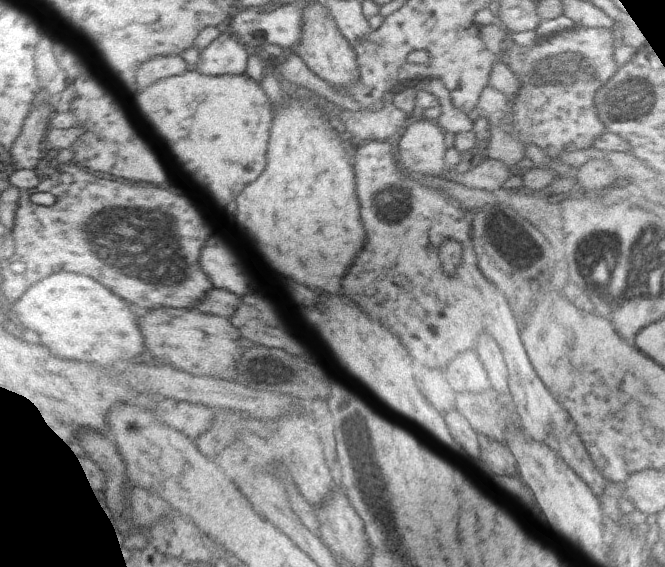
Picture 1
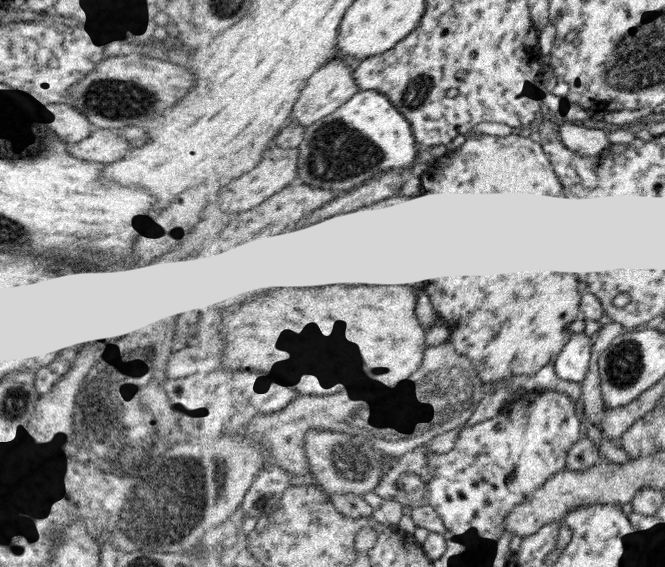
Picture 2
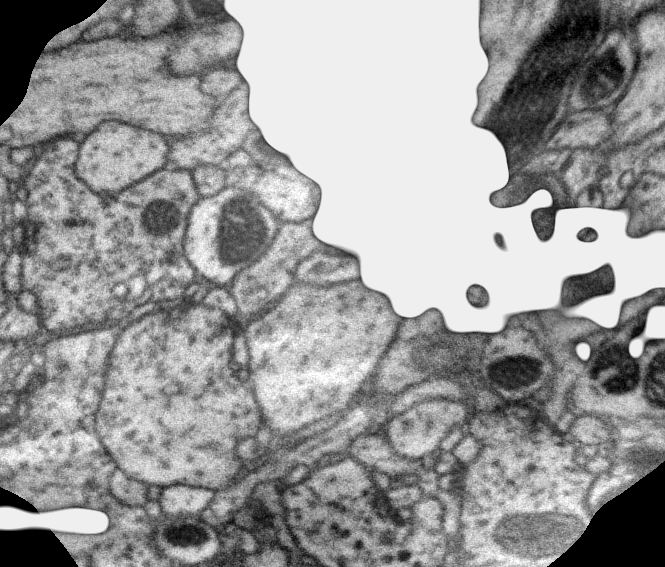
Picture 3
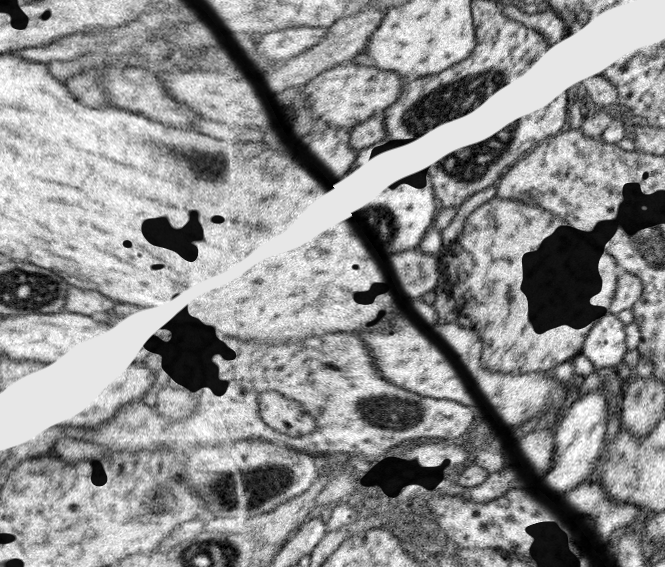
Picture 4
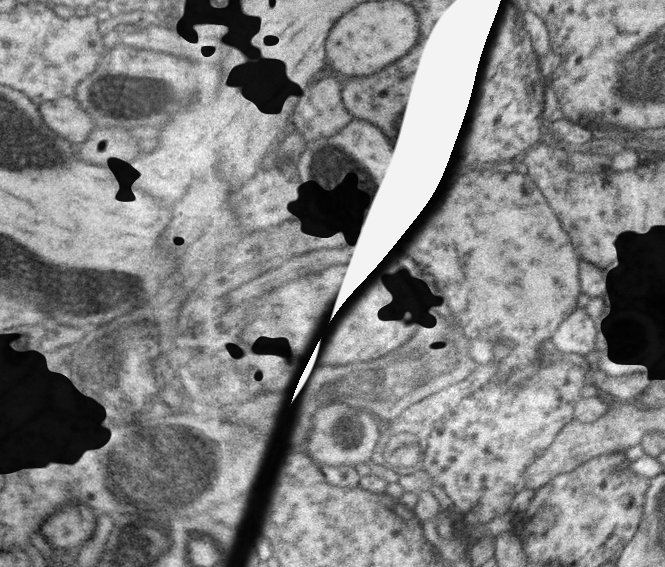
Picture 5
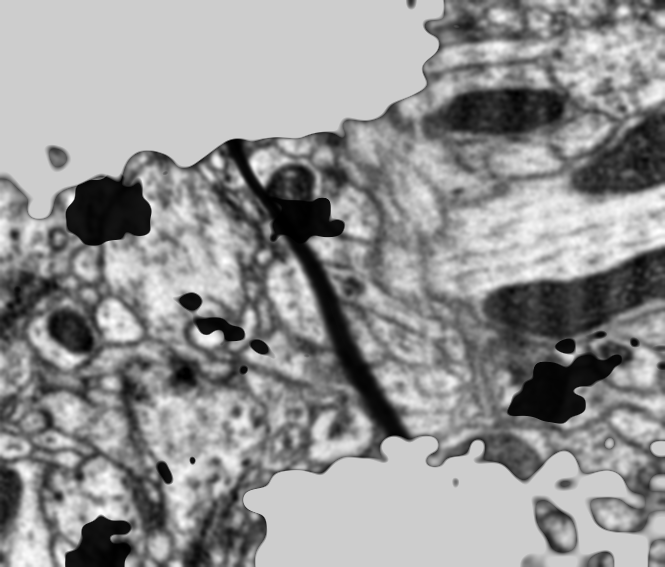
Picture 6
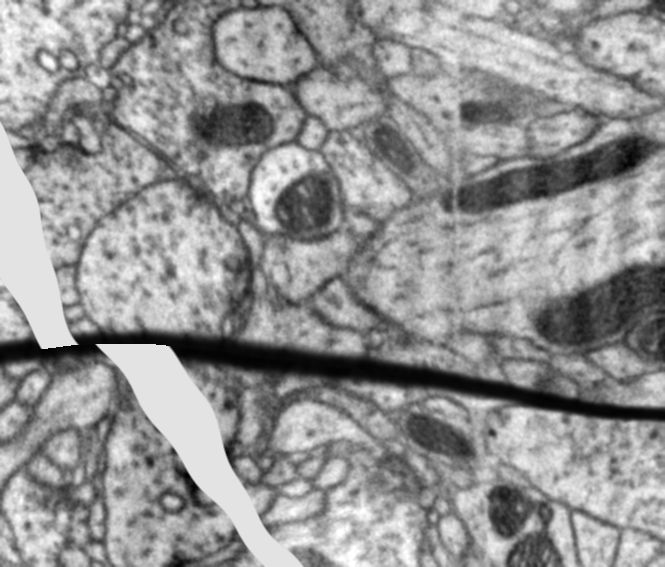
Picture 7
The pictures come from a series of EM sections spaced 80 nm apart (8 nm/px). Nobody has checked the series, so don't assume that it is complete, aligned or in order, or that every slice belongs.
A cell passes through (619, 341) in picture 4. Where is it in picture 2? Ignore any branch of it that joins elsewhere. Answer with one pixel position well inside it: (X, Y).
(573, 361)

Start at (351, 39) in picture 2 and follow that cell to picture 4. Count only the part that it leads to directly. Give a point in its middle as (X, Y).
(427, 37)

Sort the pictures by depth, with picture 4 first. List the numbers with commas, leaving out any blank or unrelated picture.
4, 1, 7, 3, 6, 5, 2

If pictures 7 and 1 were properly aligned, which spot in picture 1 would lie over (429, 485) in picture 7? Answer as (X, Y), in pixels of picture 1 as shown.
(541, 188)

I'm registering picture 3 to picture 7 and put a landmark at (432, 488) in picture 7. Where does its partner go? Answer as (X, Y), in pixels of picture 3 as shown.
(548, 415)

